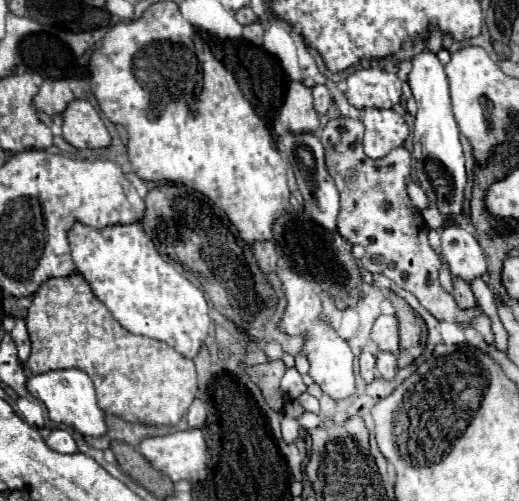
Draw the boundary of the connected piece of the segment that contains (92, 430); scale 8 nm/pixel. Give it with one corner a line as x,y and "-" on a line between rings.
62,369
62,371
48,371
42,375
32,375
28,379
28,391
38,401
42,401
48,409
48,417
56,423
64,423
74,427
78,433
86,437
102,437
108,433
108,423
104,411
96,403
96,393
90,377
78,369

